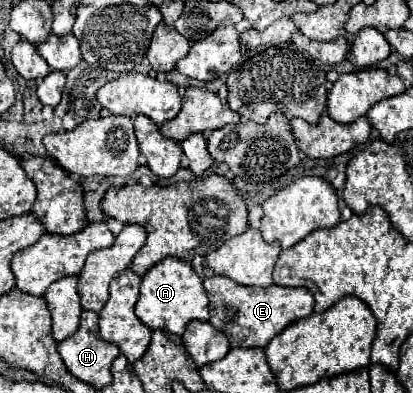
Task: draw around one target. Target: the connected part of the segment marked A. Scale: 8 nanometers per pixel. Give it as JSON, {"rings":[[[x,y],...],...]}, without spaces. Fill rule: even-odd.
{"rings":[[[168,256],[154,264],[140,286],[140,298],[136,302],[136,316],[150,330],[168,330],[172,334],[184,334],[190,320],[208,320],[208,296],[202,286],[202,278],[188,262]]]}

